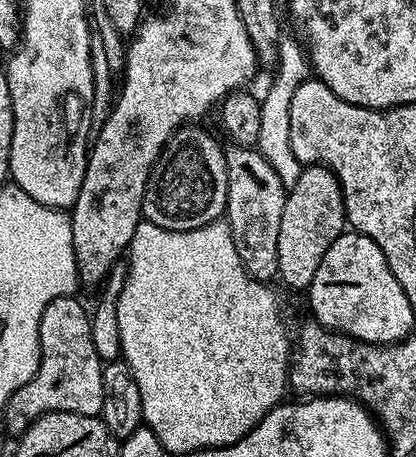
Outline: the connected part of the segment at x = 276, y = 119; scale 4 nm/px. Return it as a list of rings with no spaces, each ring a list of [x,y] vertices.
[[[281,39],[280,63],[274,70],[276,77],[268,88],[268,93],[260,100],[260,113],[262,114],[262,127],[258,130],[258,142],[256,148],[274,166],[274,174],[282,178],[285,186],[298,182],[302,171],[301,161],[294,158],[294,150],[290,146],[290,98],[294,98],[294,90],[303,80],[309,79],[310,61],[305,45],[296,40]]]

